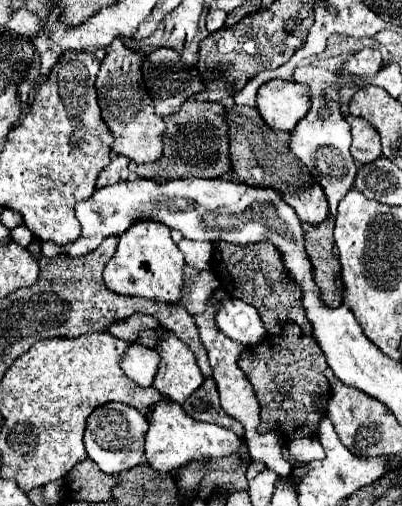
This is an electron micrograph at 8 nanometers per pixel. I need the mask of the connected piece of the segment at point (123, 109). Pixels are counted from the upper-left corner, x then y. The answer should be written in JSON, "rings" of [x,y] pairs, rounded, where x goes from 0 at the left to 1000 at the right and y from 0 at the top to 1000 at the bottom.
{"rings":[[[281,77],[261,117],[251,121],[251,136],[236,160],[256,239],[286,275],[281,298],[346,326],[376,322],[405,310],[405,263],[415,255],[410,239],[386,227],[381,196],[371,192],[361,176],[356,117],[361,117],[361,105],[311,93],[301,77]]]}

